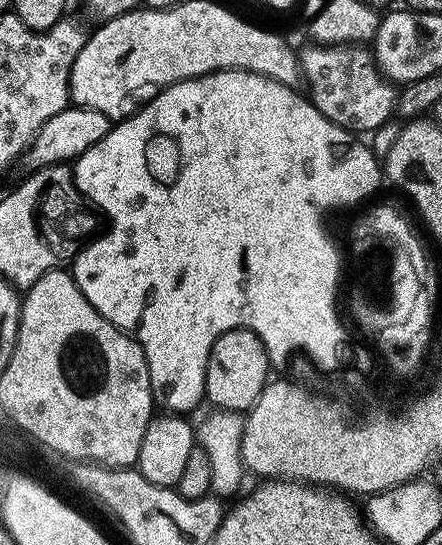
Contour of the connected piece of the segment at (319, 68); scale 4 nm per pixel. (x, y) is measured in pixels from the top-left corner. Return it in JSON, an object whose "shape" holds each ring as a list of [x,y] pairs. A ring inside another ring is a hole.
{"shape":[[[351,44],[311,47],[298,52],[302,80],[305,85],[308,83],[307,99],[326,119],[353,134],[371,134],[393,119],[397,89],[380,73],[367,47]]]}

